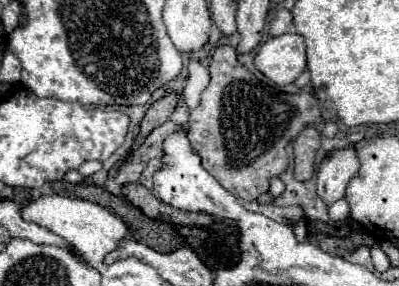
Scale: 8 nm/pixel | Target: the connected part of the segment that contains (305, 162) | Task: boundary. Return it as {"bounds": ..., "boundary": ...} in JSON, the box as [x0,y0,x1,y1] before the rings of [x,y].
{"bounds":[293,127,321,181],"boundary":[[[305,127],[293,141],[295,179],[309,181],[315,173],[315,157],[321,147],[321,133],[315,127]]]}

